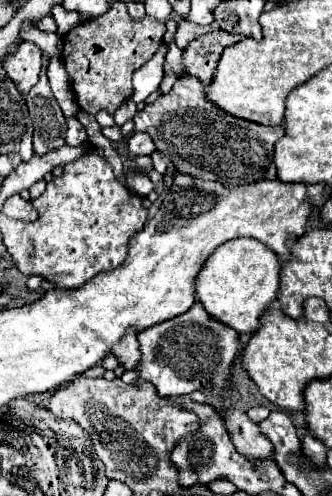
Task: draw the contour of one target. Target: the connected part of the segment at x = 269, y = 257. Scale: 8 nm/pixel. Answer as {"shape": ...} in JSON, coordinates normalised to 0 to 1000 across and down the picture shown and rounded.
{"shape":[[[708,480],[666,492],[617,524],[587,565],[587,605],[611,613],[630,637],[720,673],[762,673],[780,661],[780,637],[834,601],[840,524],[822,504],[762,480]]]}

